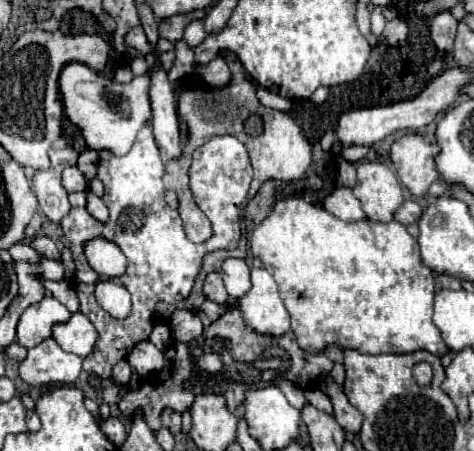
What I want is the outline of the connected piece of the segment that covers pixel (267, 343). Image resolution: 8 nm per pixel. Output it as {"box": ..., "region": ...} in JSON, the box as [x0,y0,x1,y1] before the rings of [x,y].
{"box":[119,307,333,431],"region":[[[231,307],[215,323],[203,329],[201,339],[197,337],[189,343],[173,341],[165,351],[165,369],[155,381],[151,381],[151,389],[143,389],[143,399],[121,399],[119,409],[125,415],[133,415],[133,411],[141,407],[149,427],[157,431],[161,427],[159,413],[163,407],[183,413],[191,407],[193,397],[201,391],[225,395],[229,411],[235,411],[235,407],[245,401],[247,391],[277,385],[281,379],[289,379],[299,389],[309,389],[319,381],[321,375],[329,373],[331,367],[333,361],[329,361],[323,353],[305,353],[297,345],[291,331],[281,337],[259,335],[243,321],[239,307]]]}

